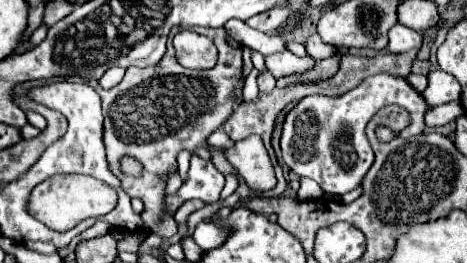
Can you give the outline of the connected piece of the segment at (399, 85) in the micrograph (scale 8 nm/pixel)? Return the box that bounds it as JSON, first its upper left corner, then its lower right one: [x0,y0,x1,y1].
[280,74,428,196]

